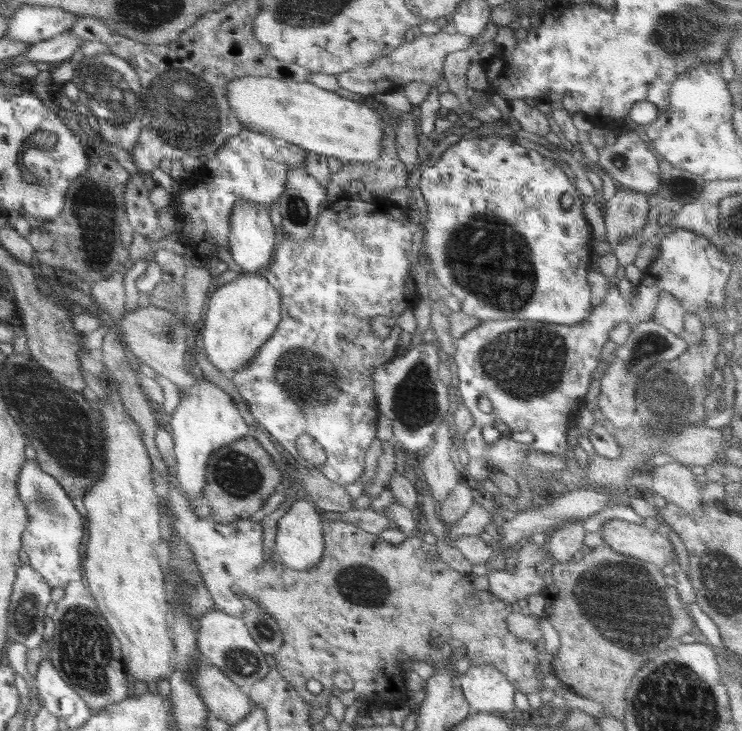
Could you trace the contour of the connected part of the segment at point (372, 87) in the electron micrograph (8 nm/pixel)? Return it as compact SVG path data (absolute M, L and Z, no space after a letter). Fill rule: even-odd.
M443 30L435 35L423 34L418 38L414 37L412 41L405 40L388 56L373 60L368 65L358 66L337 74L336 77L342 89L362 95L395 90L415 81L437 82L444 73L446 56L450 52L466 50L472 45L471 38L460 33L449 34Z

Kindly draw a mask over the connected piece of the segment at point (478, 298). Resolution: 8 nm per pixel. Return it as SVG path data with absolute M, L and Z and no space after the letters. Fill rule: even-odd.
M489 135L467 140L461 139L444 151L433 166L423 166L413 183L420 188L428 207L429 221L423 226L425 231L423 246L424 250L428 250L424 254L434 268L436 288L443 295L454 295L462 304L460 312L464 312L467 316L474 316L483 322L514 319L550 322L555 325L578 325L591 316L593 307L587 274L592 262L591 253L597 247L597 243L593 238L592 228L583 214L582 194L576 191L576 186L570 182L568 176L559 165L554 163L554 160L517 144L510 136ZM564 194L570 194L574 198L570 208L562 207Z

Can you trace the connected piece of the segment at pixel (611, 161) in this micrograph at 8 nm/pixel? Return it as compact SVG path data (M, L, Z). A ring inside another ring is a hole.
M631 131L624 134L624 136L620 135L616 138L614 144L604 145L602 148L598 148L597 151L599 153L597 165L604 168L618 186L628 187L648 195L652 195L656 188L660 188L662 171L658 166L659 161L655 154L646 147L646 143L638 137L637 132Z

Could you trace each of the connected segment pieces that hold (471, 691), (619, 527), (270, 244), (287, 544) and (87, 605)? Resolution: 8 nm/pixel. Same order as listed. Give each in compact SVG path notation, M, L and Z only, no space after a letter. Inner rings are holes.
M490 664L470 666L459 678L462 692L474 712L515 711L514 686Z
M618 518L606 520L599 530L602 538L605 540L605 544L623 555L636 557L654 563L659 567L666 566L666 564L672 565L674 558L676 558L674 544L668 539L666 533L660 532L651 523L633 523Z
M240 200L234 204L234 208L230 210L230 253L232 260L242 268L245 273L258 273L268 266L272 260L272 250L274 248L274 240L276 240L275 226L270 221L269 209L262 204L252 204L248 200Z
M301 494L286 514L278 520L275 537L276 559L294 571L306 571L316 566L324 556L324 517L324 514L304 494Z
M80 579L66 584L62 600L56 603L56 611L52 615L55 631L50 640L51 650L46 657L60 676L68 683L92 712L100 713L106 706L120 702L132 694L131 679L123 664L120 641L114 638L112 629L98 610L97 602L88 590L88 581Z

